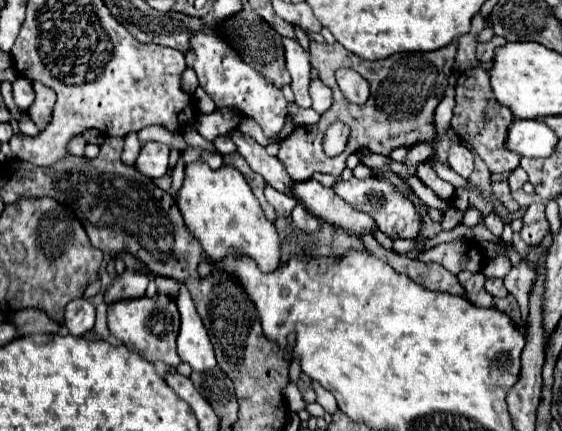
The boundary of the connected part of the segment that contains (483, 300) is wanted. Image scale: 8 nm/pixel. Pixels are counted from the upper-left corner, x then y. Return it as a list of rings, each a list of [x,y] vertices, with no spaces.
[[[460,272],[458,274],[458,282],[464,288],[464,298],[470,300],[474,306],[494,306],[494,298],[484,290],[484,274],[482,272]]]

